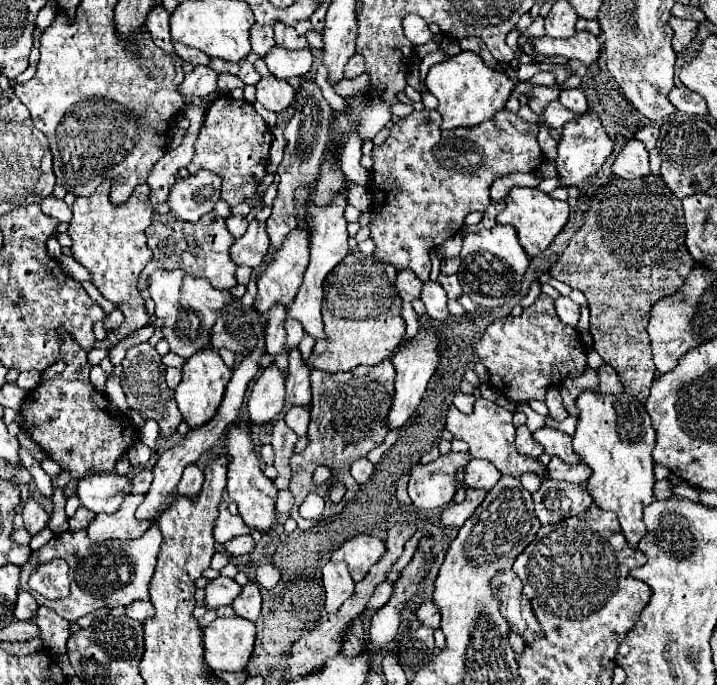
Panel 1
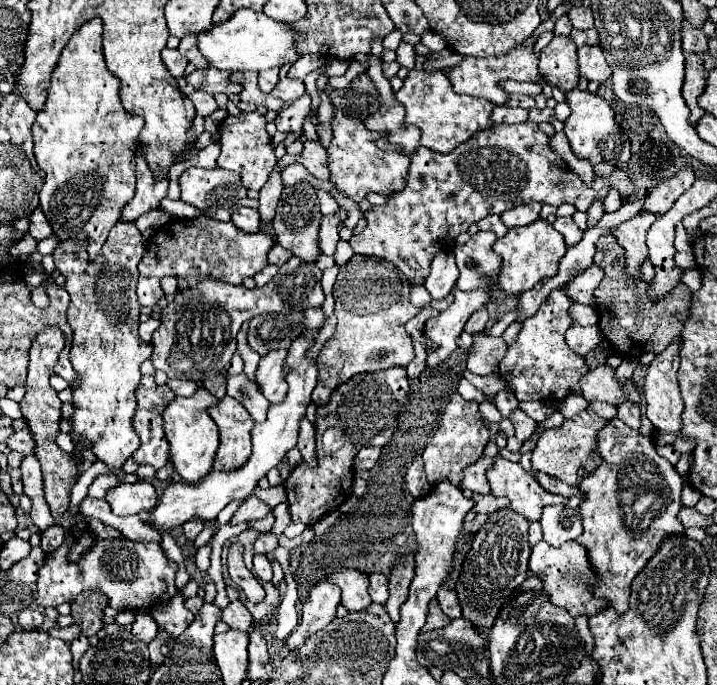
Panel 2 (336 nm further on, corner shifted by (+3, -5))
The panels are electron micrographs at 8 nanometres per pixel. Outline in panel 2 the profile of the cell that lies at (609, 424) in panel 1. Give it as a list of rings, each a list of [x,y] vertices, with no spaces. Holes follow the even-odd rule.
[[[610,419],[606,429],[602,429],[602,433],[598,435],[598,453],[602,455],[602,465],[590,477],[582,477],[580,481],[580,491],[584,495],[584,501],[580,505],[584,531],[580,537],[576,537],[576,543],[586,549],[590,567],[600,579],[600,585],[594,585],[594,597],[606,599],[606,607],[612,607],[618,613],[626,613],[632,579],[658,553],[666,539],[684,535],[684,527],[676,519],[678,511],[682,509],[680,491],[684,483],[678,471],[656,453],[652,439],[642,437],[620,419]]]

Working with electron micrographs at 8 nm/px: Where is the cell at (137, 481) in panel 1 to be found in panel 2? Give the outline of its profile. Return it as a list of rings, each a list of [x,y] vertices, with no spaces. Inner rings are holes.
[[[262,533],[262,535],[256,539],[256,543],[254,543],[256,553],[262,553],[262,555],[270,555],[276,547],[278,547],[278,537],[272,535],[272,533]]]

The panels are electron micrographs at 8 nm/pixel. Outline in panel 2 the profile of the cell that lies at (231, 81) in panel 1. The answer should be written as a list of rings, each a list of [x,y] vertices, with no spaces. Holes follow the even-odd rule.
[[[194,91],[194,93],[190,95],[190,101],[194,103],[196,113],[198,113],[198,115],[202,115],[202,117],[212,115],[212,113],[218,109],[218,105],[216,105],[214,97],[212,97],[212,95],[208,95],[208,93],[202,93],[202,91]]]

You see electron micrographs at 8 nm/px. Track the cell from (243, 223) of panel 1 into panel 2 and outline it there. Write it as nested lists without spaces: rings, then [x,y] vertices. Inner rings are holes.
[[[238,207],[232,211],[232,223],[242,231],[258,231],[260,229],[260,213],[258,213],[258,209]]]

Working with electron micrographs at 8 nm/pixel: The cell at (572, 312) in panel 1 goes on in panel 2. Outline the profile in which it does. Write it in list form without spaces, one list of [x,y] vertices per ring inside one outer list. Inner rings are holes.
[[[574,325],[570,327],[570,331],[566,333],[566,343],[568,347],[578,353],[578,355],[588,355],[592,353],[602,341],[600,335],[600,327],[592,325],[592,327],[582,327],[582,325]]]

